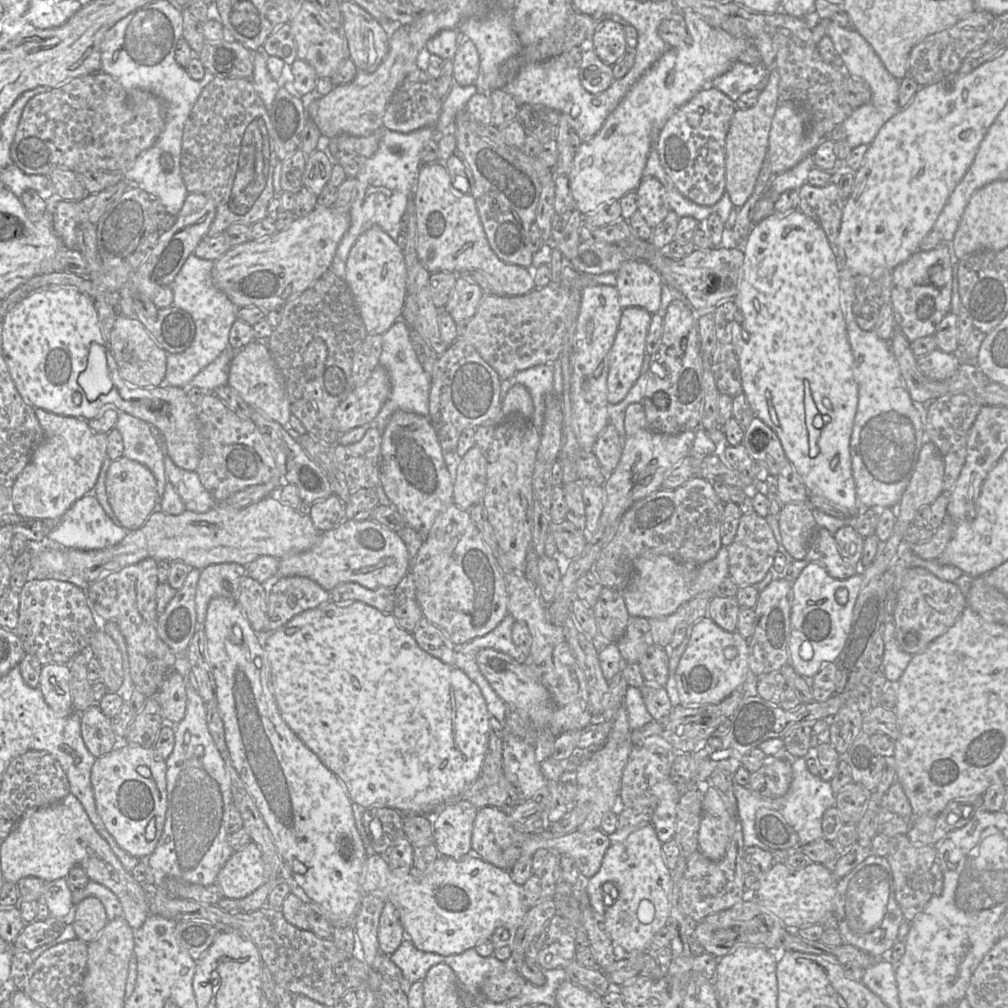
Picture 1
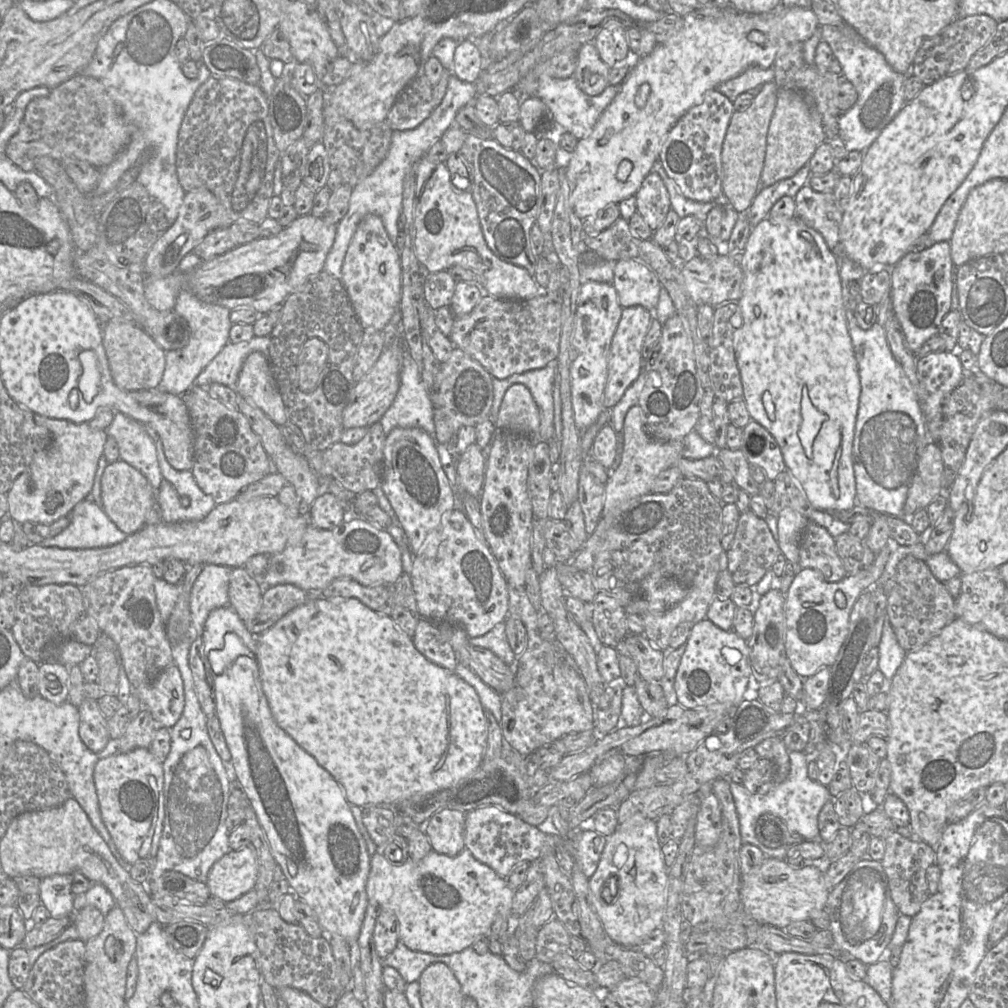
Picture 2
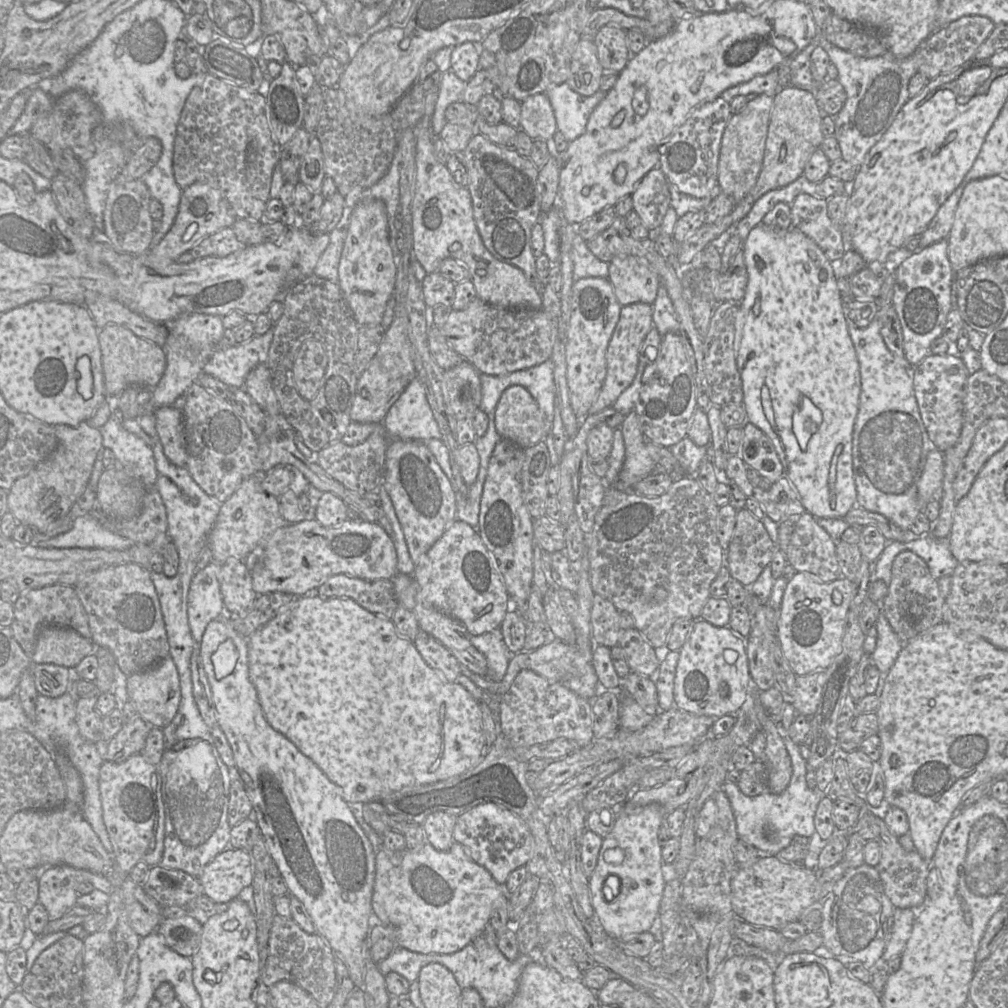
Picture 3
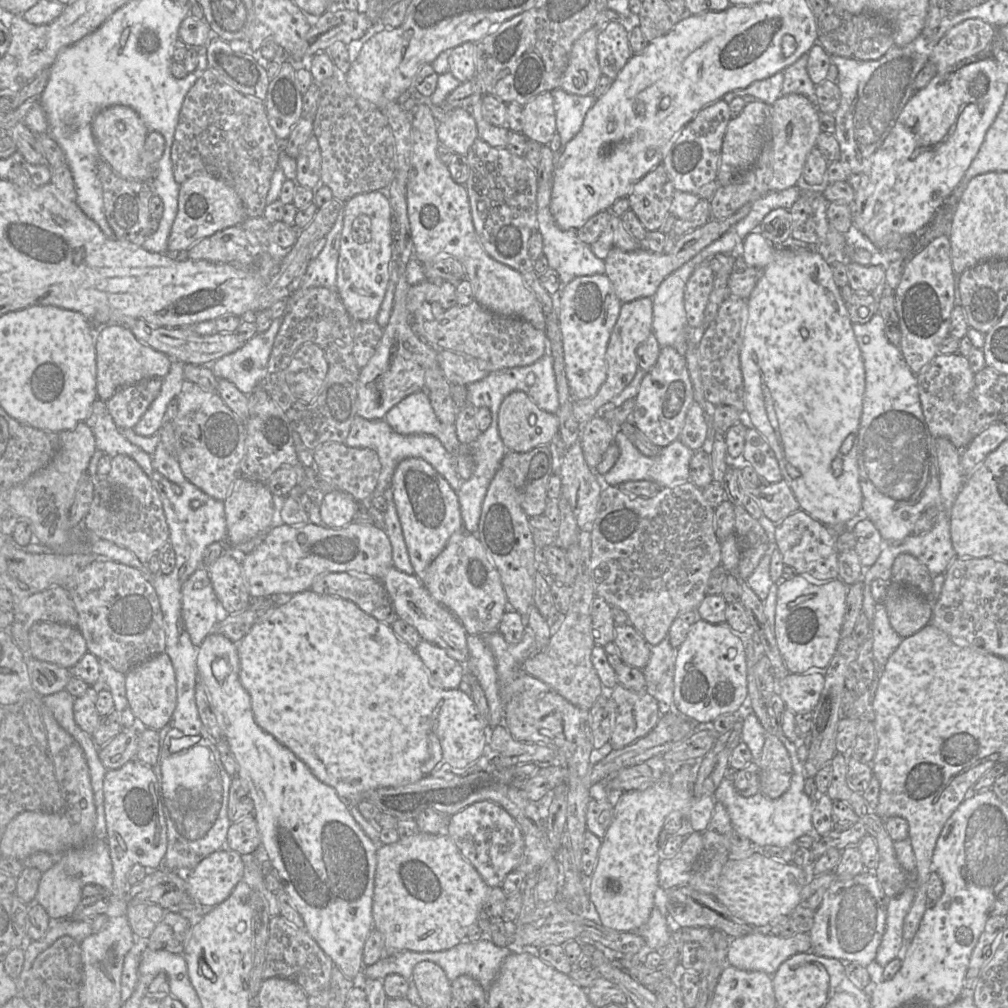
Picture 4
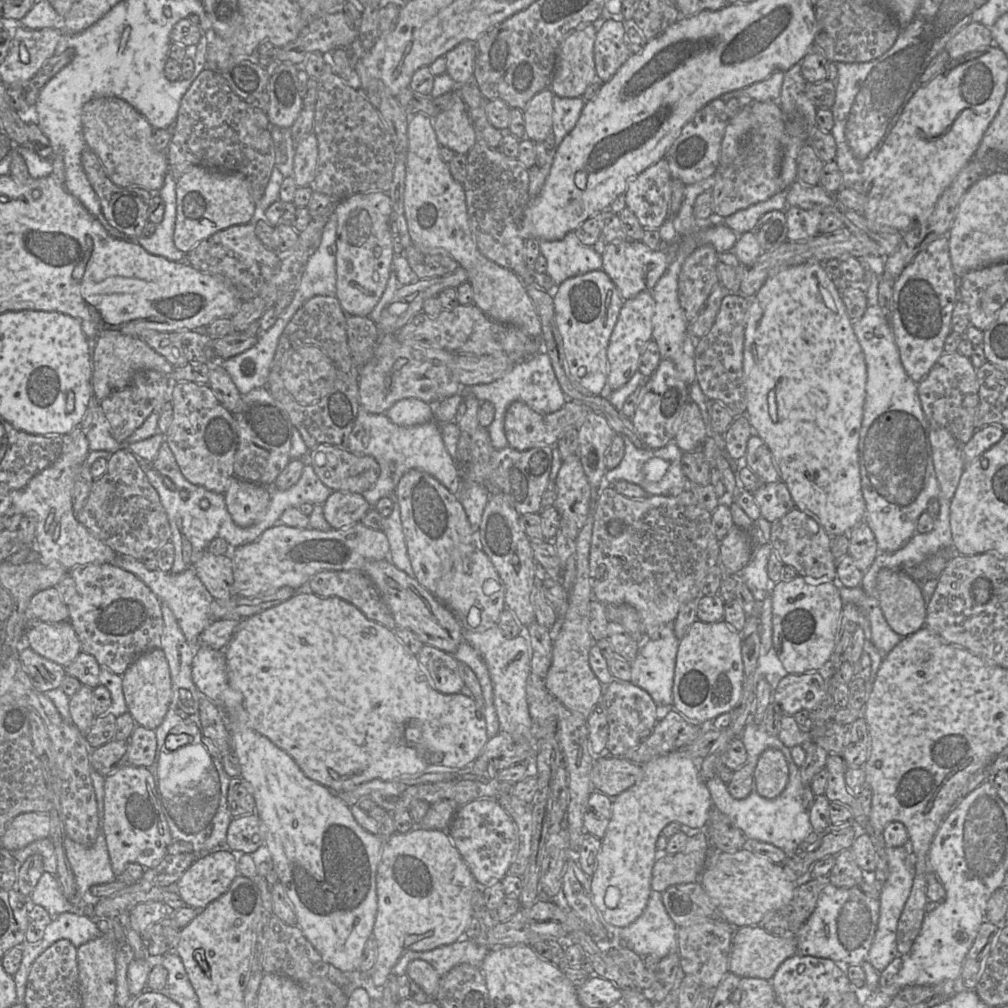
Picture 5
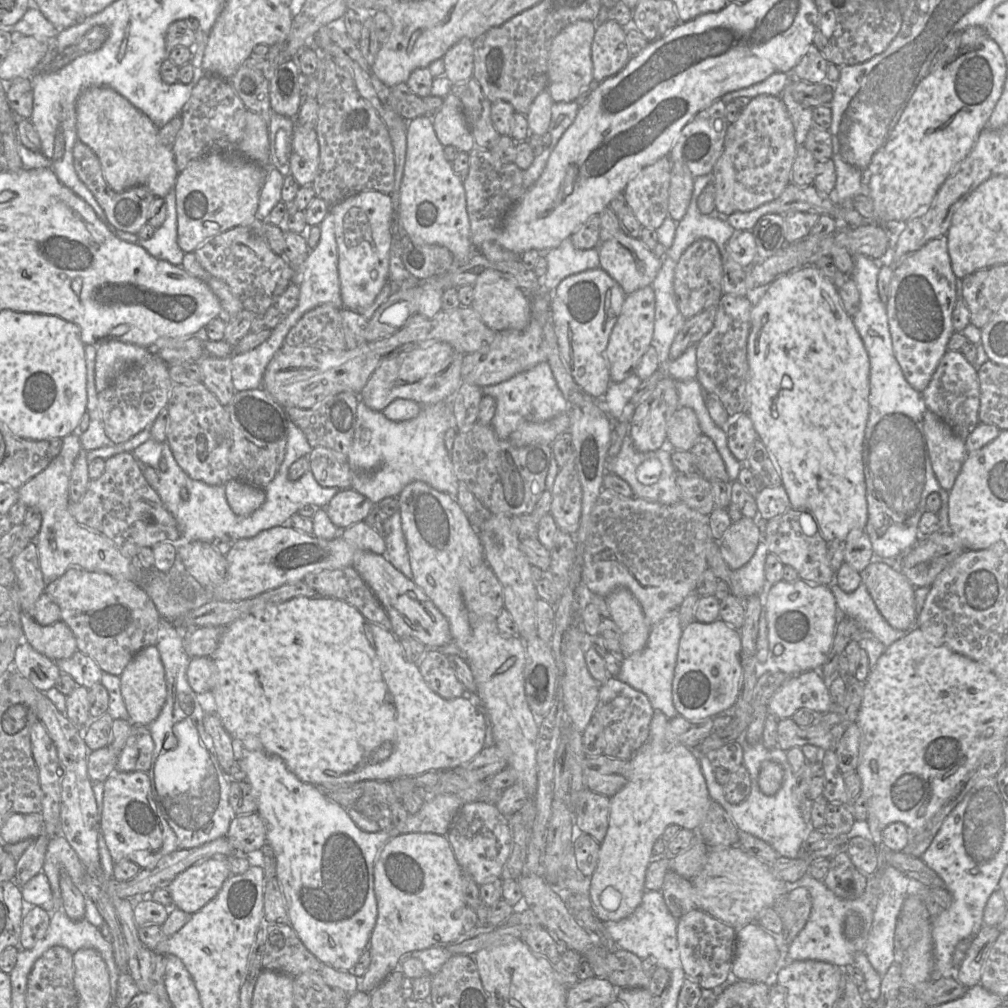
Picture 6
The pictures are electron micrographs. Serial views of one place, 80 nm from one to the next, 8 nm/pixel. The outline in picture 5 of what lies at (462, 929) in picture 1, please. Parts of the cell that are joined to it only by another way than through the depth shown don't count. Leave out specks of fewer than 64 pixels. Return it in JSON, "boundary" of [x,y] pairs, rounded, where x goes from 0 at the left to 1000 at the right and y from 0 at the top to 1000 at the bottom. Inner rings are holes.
{"boundary":[[[411,820],[404,826],[392,826],[382,833],[379,845],[377,848],[377,855],[374,861],[373,881],[374,881],[374,908],[371,916],[369,929],[374,934],[375,946],[371,958],[367,961],[367,971],[374,980],[378,980],[384,973],[390,959],[396,950],[405,943],[426,943],[439,938],[451,936],[457,931],[466,914],[469,910],[469,901],[467,899],[467,891],[471,881],[475,879],[470,872],[463,857],[459,853],[455,844],[449,837],[446,829],[442,824],[422,823],[417,820]]]}

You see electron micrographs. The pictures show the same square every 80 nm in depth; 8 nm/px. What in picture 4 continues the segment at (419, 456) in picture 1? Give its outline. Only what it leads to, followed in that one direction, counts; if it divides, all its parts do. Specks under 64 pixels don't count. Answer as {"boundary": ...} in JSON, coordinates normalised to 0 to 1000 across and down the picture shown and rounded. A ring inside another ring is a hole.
{"boundary":[[[412,453],[403,454],[394,461],[387,484],[411,569],[419,576],[422,566],[445,534],[459,526],[452,487],[425,458]]]}

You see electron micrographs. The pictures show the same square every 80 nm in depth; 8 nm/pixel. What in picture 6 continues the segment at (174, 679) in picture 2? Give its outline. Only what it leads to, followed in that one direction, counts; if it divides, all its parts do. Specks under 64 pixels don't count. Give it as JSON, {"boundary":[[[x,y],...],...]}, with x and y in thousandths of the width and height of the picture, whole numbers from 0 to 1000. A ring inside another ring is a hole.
{"boundary":[[[155,641],[139,645],[119,670],[120,688],[129,716],[147,720],[159,708],[166,690],[164,665]]]}

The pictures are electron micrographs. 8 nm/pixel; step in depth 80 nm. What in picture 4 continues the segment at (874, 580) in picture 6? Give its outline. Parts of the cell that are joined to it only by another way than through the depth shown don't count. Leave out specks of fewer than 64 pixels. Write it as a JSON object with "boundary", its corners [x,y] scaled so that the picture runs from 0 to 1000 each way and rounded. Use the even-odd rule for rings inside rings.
{"boundary":[[[883,578],[877,601],[885,623],[901,633],[921,621],[925,614],[925,599],[908,584]]]}

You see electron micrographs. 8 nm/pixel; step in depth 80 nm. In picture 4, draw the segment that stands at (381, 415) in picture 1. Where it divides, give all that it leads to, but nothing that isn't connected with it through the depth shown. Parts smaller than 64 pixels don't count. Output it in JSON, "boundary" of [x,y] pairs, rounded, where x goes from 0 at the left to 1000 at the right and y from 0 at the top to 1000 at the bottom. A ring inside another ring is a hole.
{"boundary":[[[422,388],[402,394],[383,410],[381,417],[399,432],[432,433],[450,454],[460,443],[453,435],[451,423],[443,423],[436,418]]]}

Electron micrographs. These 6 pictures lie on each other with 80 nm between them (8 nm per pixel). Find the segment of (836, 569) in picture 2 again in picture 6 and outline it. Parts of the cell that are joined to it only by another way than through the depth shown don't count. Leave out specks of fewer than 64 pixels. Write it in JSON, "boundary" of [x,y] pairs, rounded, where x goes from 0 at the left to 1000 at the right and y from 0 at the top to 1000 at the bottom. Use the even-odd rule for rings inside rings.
{"boundary":[[[784,504],[779,509],[759,518],[757,536],[763,549],[769,550],[777,561],[787,563],[793,572],[806,581],[823,580],[828,569],[821,556],[821,538],[816,534],[809,512],[802,507]]]}

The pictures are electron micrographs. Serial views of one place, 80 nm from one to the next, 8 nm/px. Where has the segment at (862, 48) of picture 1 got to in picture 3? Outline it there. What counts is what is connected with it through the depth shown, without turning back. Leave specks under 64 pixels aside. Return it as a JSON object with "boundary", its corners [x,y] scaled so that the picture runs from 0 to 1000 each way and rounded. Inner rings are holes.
{"boundary":[[[813,30],[811,45],[819,51],[824,63],[830,66],[830,79],[840,94],[835,108],[825,115],[828,122],[827,136],[832,142],[835,158],[853,166],[861,150],[876,135],[903,97],[901,82],[911,71],[911,59],[907,54],[891,59],[882,51],[870,57],[852,57],[821,42]]]}

